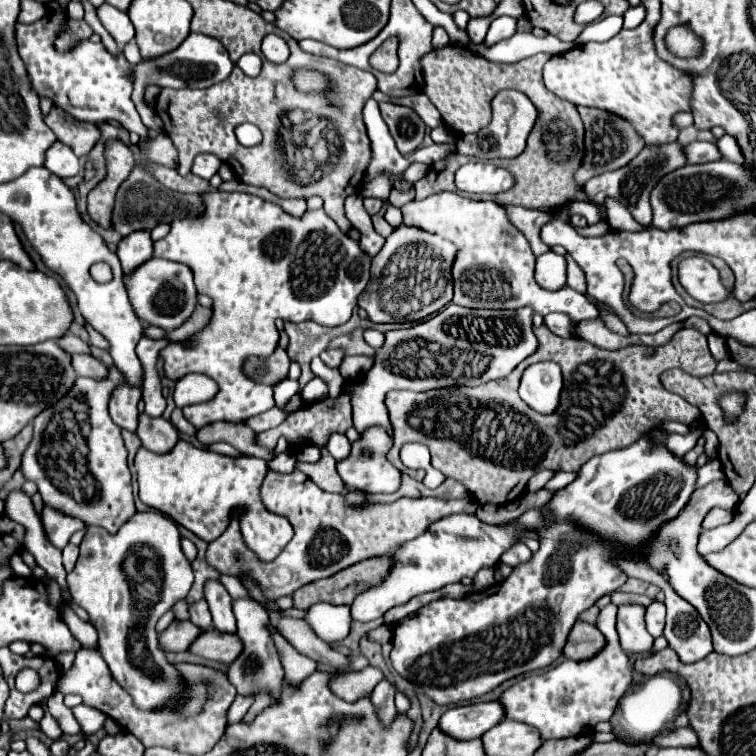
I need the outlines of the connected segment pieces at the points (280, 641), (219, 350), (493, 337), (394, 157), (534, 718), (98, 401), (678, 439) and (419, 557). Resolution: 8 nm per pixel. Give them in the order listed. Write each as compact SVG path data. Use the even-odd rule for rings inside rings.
M271 628L271 632L273 632L275 644L281 652L281 664L285 668L285 684L297 686L301 680L305 680L305 676L309 676L317 670L317 664L315 664L315 660L299 654L291 644L287 644L287 640L275 628Z
M205 192L201 194L203 214L197 218L179 218L171 222L171 232L155 242L155 256L167 258L173 262L187 264L195 274L195 284L199 294L209 294L213 298L213 316L211 326L203 328L201 334L195 334L193 346L183 348L181 344L169 344L161 358L165 360L165 374L171 380L177 380L185 374L199 372L213 378L219 384L219 392L213 400L197 406L183 408L185 416L193 426L203 428L211 422L245 422L249 416L257 416L275 406L273 388L269 384L253 382L245 372L243 364L249 356L269 358L279 342L279 332L275 328L275 318L285 321L302 322L313 320L325 326L339 326L351 318L353 308L357 306L359 294L369 282L371 256L359 248L359 242L341 232L339 226L319 210L305 210L303 216L287 214L279 204L265 202L259 196L241 194L241 192Z
M447 304L427 322L421 322L413 328L387 332L385 344L375 352L373 368L363 376L363 380L347 382L343 386L343 390L351 396L355 430L363 432L369 426L379 425L390 436L393 435L384 403L389 390L425 392L429 388L445 386L479 386L489 380L509 376L519 362L539 348L531 318L531 308L471 310Z
M373 98L363 108L363 120L365 120L367 132L369 132L371 144L373 144L373 160L367 168L365 180L369 182L381 172L389 172L393 176L399 176L409 166L409 160L405 160L401 156L401 152L397 150L395 140L393 140L387 124L381 118L379 104Z
M609 604L609 606L601 608L601 612L597 616L595 626L605 636L605 646L603 646L603 650L599 654L595 654L589 660L579 660L579 662L563 660L559 666L555 666L555 668L551 668L551 670L547 670L543 674L527 676L527 678L519 680L517 684L513 684L511 688L507 688L503 692L503 696L501 696L501 702L505 704L505 712L507 712L505 718L535 726L541 732L543 740L589 734L589 732L593 732L593 728L599 722L609 720L613 716L621 696L627 692L627 688L631 686L631 680L633 680L633 666L629 664L627 654L619 646L619 636L617 636L617 630L615 630L615 616L617 616L617 606L615 604Z
M117 368L109 370L107 380L77 378L77 384L61 402L57 402L53 408L47 408L45 412L41 412L41 416L33 420L35 434L21 462L25 478L33 480L39 486L45 504L61 512L69 512L69 516L85 520L87 526L101 526L109 534L115 534L135 514L135 502L131 494L131 472L127 468L127 450L123 446L121 428L111 420L107 410L111 392L117 384L125 384Z
M697 420L697 422L693 422L693 424L689 424L690 432L686 435L680 434L663 434L663 432L659 432L658 430L653 430L651 433L651 438L655 440L655 442L661 442L665 444L667 448L669 448L670 452L673 452L676 456L684 457L687 452L697 444L697 440L701 438L701 434L703 434L703 430L705 430L705 426L703 426L703 422L701 420Z
M527 512L525 516L521 516L521 524L513 526L491 526L481 522L475 514L453 514L437 520L419 538L395 550L395 566L391 576L387 576L385 582L379 584L379 588L369 588L369 592L357 596L357 600L351 604L351 618L359 622L371 622L375 618L381 618L389 608L409 602L413 596L443 588L445 584L461 582L461 578L465 576L473 578L483 566L497 566L501 552L505 552L509 544L517 542L517 532L541 528L541 524L541 512Z

